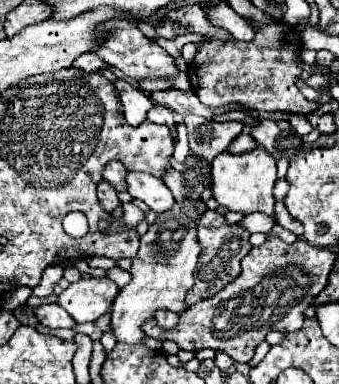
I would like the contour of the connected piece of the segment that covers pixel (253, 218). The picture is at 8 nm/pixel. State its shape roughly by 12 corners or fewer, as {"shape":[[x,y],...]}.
{"shape":[[247,214],[241,224],[249,232],[269,234],[275,216]]}

